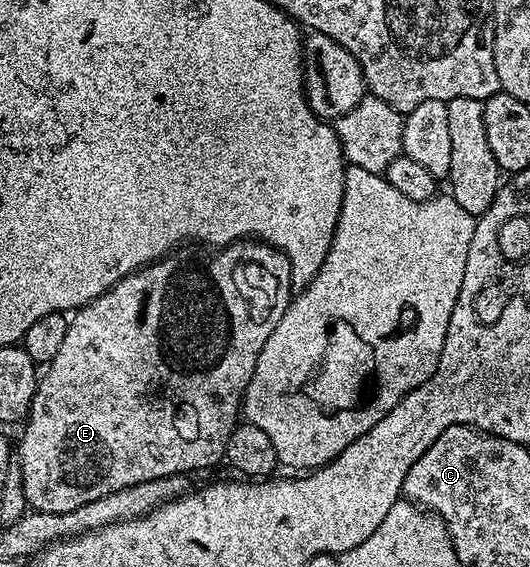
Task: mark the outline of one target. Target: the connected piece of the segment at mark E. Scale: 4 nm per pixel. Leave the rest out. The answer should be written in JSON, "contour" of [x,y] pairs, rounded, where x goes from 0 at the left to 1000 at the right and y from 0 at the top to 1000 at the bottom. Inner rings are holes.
{"contour":[[[447,427],[417,436],[409,444],[415,446],[387,473],[370,473],[366,460],[353,459],[347,451],[332,451],[334,448],[289,459],[225,494],[217,504],[172,529],[168,536],[142,545],[140,556],[128,566],[125,598],[117,601],[117,612],[87,644],[85,656],[91,658],[85,663],[81,658],[79,668],[70,675],[60,716],[49,735],[53,750],[38,769],[38,790],[34,783],[34,817],[42,829],[55,898],[98,914],[117,908],[119,903],[142,907],[157,889],[200,878],[238,857],[283,850],[291,843],[364,836],[362,832],[377,832],[383,825],[400,825],[423,811],[423,788],[455,732],[460,690],[475,672],[487,624],[494,624],[502,596],[517,589],[517,575],[532,568],[532,554],[540,554],[543,538],[551,534],[555,503],[551,466],[543,460],[543,451],[511,430]]]}

